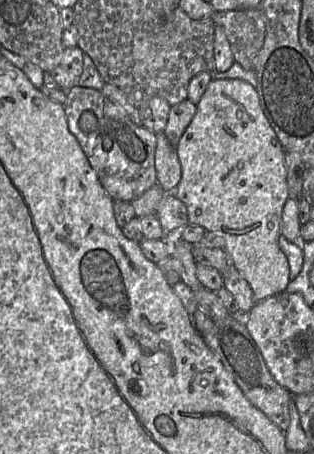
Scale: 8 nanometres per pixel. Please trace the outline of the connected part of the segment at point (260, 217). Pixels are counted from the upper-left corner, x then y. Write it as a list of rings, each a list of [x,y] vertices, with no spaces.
[[[212,79],[175,149],[181,166],[181,179],[173,193],[185,204],[188,223],[223,236],[225,251],[249,283],[255,303],[286,291],[290,268],[278,244],[283,207],[289,198],[286,152],[263,113],[256,88],[241,79]]]

